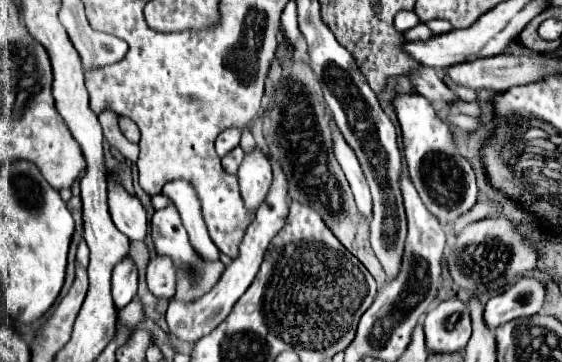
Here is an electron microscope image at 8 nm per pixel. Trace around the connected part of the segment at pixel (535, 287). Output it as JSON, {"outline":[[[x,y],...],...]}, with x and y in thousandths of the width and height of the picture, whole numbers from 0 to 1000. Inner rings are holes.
{"outline":[[[927,765],[895,809],[874,820],[863,843],[863,892],[881,909],[909,881],[959,865],[970,831],[970,787],[952,765]]]}

